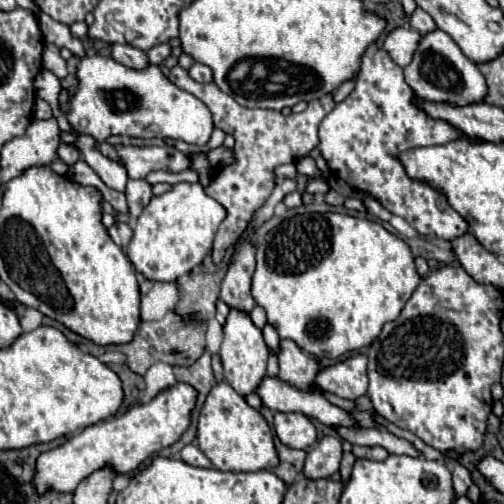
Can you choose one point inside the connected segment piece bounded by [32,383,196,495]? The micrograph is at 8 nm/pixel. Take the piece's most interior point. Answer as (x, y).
(124, 442)

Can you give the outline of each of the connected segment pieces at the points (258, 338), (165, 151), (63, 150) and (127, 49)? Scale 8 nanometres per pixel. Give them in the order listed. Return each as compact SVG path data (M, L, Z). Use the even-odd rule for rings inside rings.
M230 309L230 315L224 325L224 341L220 347L220 359L222 359L222 367L224 367L224 377L238 395L246 397L258 389L258 385L266 377L268 355L270 353L262 339L262 331L252 323L252 319L248 315L244 315L236 309Z
M96 143L96 149L126 167L130 179L144 179L150 171L184 171L190 167L188 155L176 151L174 147L158 147L158 145L112 145L112 143Z
M60 145L58 147L58 157L64 161L64 163L68 163L68 165L74 165L76 161L78 161L78 151L72 147L72 145Z
M112 45L112 59L136 71L146 69L150 65L148 55L142 49L136 49L132 45Z

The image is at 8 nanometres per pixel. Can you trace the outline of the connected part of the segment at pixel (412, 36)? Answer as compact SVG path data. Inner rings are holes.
M398 27L392 33L388 33L388 37L384 41L384 49L388 51L388 55L392 57L392 61L396 65L406 67L412 61L418 41L420 41L420 33L410 31L406 27Z

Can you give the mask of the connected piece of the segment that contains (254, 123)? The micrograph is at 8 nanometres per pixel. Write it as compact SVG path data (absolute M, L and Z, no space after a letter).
M180 65L170 69L168 79L192 93L194 97L198 97L202 103L206 103L206 107L210 109L210 113L214 115L214 127L222 129L224 133L230 133L234 137L234 161L230 165L220 165L216 167L210 185L204 187L204 191L214 197L218 203L222 203L228 211L228 217L222 221L222 227L218 227L218 233L214 237L214 249L212 249L212 261L218 265L224 259L224 253L228 247L232 247L232 243L238 239L238 235L246 229L248 221L252 219L254 211L260 209L264 205L264 201L268 199L268 195L274 189L274 169L278 165L286 165L286 163L296 163L298 159L306 157L316 145L318 145L318 125L322 123L322 119L326 117L326 113L330 113L334 109L334 101L332 95L310 101L306 111L302 113L292 113L288 117L284 117L280 111L272 111L272 109L246 109L240 107L230 95L222 93L218 89L218 85L214 83L196 83L186 69L182 69Z

